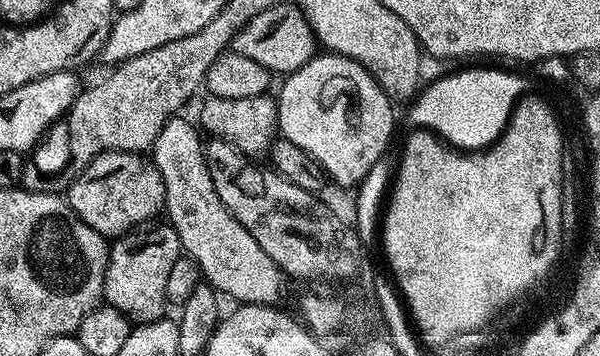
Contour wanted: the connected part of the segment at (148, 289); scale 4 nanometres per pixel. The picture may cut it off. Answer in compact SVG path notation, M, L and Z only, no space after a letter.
M161 221L127 230L113 239L110 246L102 297L105 305L116 308L134 324L154 322L167 313L168 303L164 287L168 272L172 264L176 264L176 260L184 254L173 226L169 221Z

